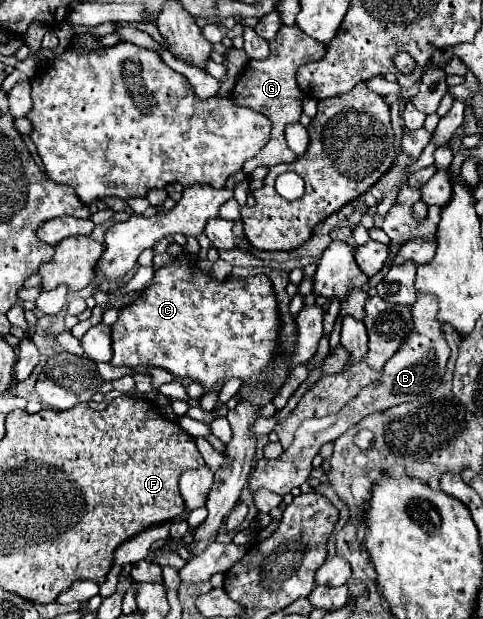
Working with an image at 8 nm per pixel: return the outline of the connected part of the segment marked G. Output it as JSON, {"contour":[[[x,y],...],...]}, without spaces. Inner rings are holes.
{"contour":[[[295,23],[293,27],[279,27],[277,35],[273,41],[269,41],[269,57],[263,61],[249,61],[245,65],[245,69],[241,71],[241,77],[237,79],[231,99],[237,105],[249,107],[257,113],[263,113],[269,121],[271,121],[271,139],[269,143],[263,147],[263,151],[259,151],[257,157],[247,160],[242,170],[246,175],[253,172],[253,169],[265,165],[265,167],[273,167],[279,163],[293,163],[297,159],[297,155],[289,149],[287,141],[285,141],[285,127],[289,123],[297,123],[301,117],[301,91],[295,85],[295,73],[301,65],[311,63],[311,61],[319,61],[325,55],[325,47],[323,43],[315,43],[315,39],[311,39],[309,35],[303,35],[303,31],[299,31],[299,25]]]}

